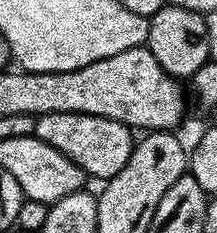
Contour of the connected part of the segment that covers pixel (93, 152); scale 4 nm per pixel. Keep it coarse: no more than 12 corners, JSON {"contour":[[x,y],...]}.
{"contour":[[42,114],[36,137],[85,175],[112,178],[133,131],[89,114]]}

